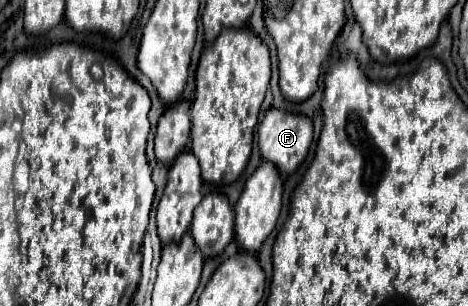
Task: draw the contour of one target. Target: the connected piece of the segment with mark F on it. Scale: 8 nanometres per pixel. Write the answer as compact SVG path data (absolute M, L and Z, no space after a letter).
M271 108L267 110L263 122L259 124L257 134L259 134L259 150L263 160L275 164L281 176L289 176L301 166L301 162L309 152L309 146L313 142L313 124L307 116L295 116L295 114Z

